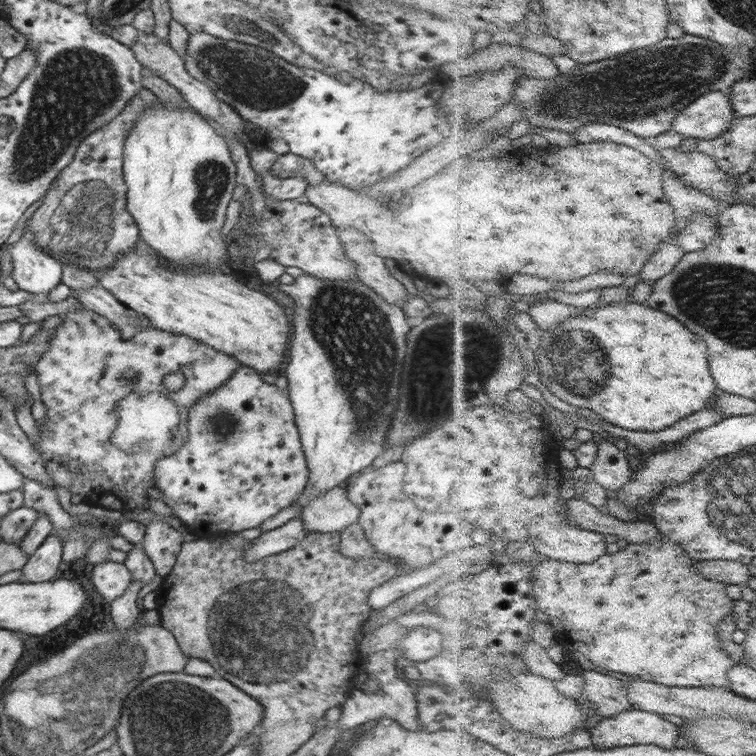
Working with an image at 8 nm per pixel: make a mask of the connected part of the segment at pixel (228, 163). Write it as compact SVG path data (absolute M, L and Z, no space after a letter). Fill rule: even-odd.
M158 102L142 111L123 146L127 212L136 221L139 239L173 267L187 271L192 266L219 266L230 241L222 240L226 210L233 199L237 169L222 134L195 110Z

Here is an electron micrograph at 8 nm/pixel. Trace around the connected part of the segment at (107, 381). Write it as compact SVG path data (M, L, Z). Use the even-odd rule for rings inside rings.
M85 307L74 310L74 312L68 312L68 314L62 314L60 318L62 322L54 328L55 333L49 342L49 347L42 352L42 356L35 364L35 374L40 385L40 400L46 406L47 412L44 425L39 426L40 440L34 448L40 453L41 461L56 486L65 486L72 494L81 494L85 502L93 506L123 512L150 511L148 509L150 498L146 492L155 486L154 475L157 462L154 456L150 456L150 460L146 460L146 462L140 462L140 460L134 460L134 456L124 454L126 456L124 458L126 468L132 470L132 476L100 476L98 474L98 472L102 472L100 468L104 468L104 464L108 464L106 460L112 460L112 456L116 456L116 452L110 454L112 446L108 440L112 430L116 428L116 414L114 414L116 402L128 395L146 395L148 396L148 404L146 404L148 412L150 412L152 404L158 404L152 400L162 400L160 402L162 412L168 413L172 412L170 410L170 402L172 402L174 406L176 405L179 419L177 435L182 437L184 444L188 441L189 408L222 386L241 364L230 355L225 355L196 339L160 330L156 327L148 327L135 334L131 339L124 339L115 324ZM125 370L137 372L137 379L133 383L121 379L121 374ZM175 372L182 374L185 383L182 390L168 393L166 386L163 385L163 380L167 374L174 374Z

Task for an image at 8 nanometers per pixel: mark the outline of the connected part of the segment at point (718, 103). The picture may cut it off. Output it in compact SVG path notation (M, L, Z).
M721 90L709 92L680 112L673 130L684 138L714 140L732 128L736 117L731 94Z

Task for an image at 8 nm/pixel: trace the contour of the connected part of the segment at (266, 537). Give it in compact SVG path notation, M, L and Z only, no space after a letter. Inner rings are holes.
M302 516L289 520L286 524L271 531L263 532L258 538L249 541L249 546L242 550L245 561L258 559L290 550L302 540L308 531L304 528Z

